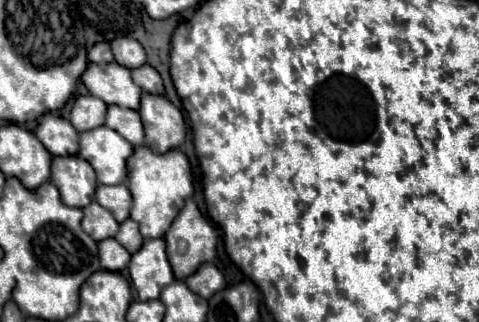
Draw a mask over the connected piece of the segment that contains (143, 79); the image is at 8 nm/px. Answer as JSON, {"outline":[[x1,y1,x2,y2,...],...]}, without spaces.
{"outline":[[143,64,139,68,133,68,131,72,133,72,135,84,139,84,143,90,147,90,151,94,163,94,163,80,151,64]]}

